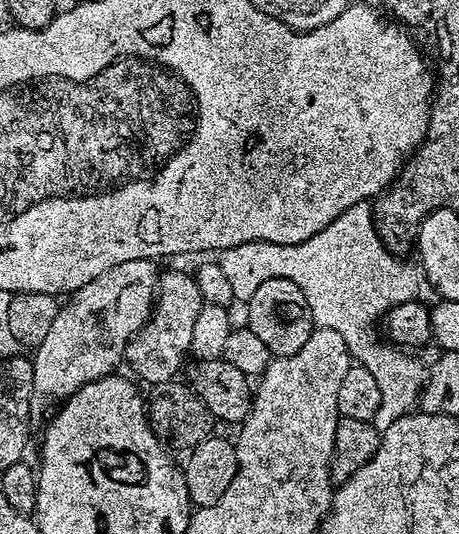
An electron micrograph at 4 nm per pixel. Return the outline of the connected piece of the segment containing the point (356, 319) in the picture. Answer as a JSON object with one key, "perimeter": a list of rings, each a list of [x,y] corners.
{"perimeter":[[[356,204],[343,210],[343,214],[339,214],[339,218],[335,218],[335,222],[331,222],[323,230],[319,230],[319,234],[307,238],[307,242],[272,244],[256,240],[247,242],[243,246],[226,248],[219,256],[219,265],[222,268],[223,276],[228,279],[237,302],[249,301],[251,294],[255,294],[255,290],[259,286],[263,286],[263,282],[267,282],[267,278],[287,278],[287,282],[295,282],[295,286],[299,286],[299,290],[303,290],[303,298],[307,298],[307,306],[311,306],[311,318],[314,325],[343,334],[349,347],[350,357],[360,367],[371,370],[375,383],[379,385],[379,398],[381,399],[379,410],[371,423],[377,427],[377,431],[380,433],[385,432],[387,426],[391,426],[391,422],[395,422],[400,416],[407,416],[414,411],[423,383],[423,364],[421,368],[420,362],[413,357],[416,355],[410,354],[384,339],[377,340],[377,332],[373,329],[373,323],[376,320],[378,323],[386,312],[390,312],[395,306],[414,299],[418,295],[418,269],[414,265],[413,269],[411,265],[405,263],[409,262],[394,256],[383,246],[373,225],[373,213],[365,204]]]}

